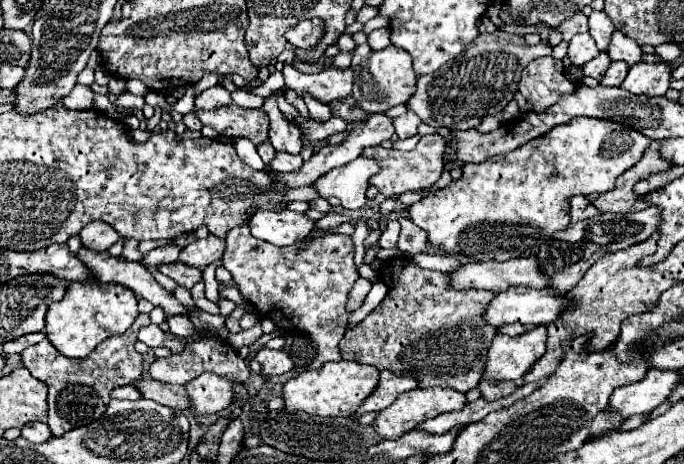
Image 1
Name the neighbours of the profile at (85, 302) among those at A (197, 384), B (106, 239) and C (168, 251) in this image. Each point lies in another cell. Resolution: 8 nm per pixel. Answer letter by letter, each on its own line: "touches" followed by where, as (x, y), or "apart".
A: apart
B: apart
C: apart

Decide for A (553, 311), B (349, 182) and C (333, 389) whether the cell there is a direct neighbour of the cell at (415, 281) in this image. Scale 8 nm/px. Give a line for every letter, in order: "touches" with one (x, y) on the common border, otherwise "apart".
A: touches (482, 313)
B: apart
C: touches (363, 363)

